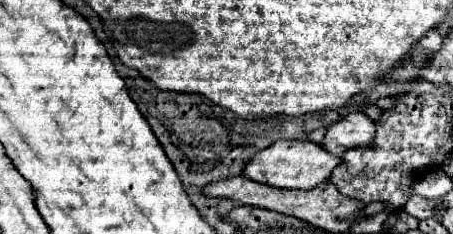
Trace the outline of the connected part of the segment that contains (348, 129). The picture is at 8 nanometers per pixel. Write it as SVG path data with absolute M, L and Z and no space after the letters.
M349 113L339 123L327 129L327 135L321 145L329 153L341 157L347 149L371 145L375 137L375 129L377 129L375 121L369 119L365 113Z

